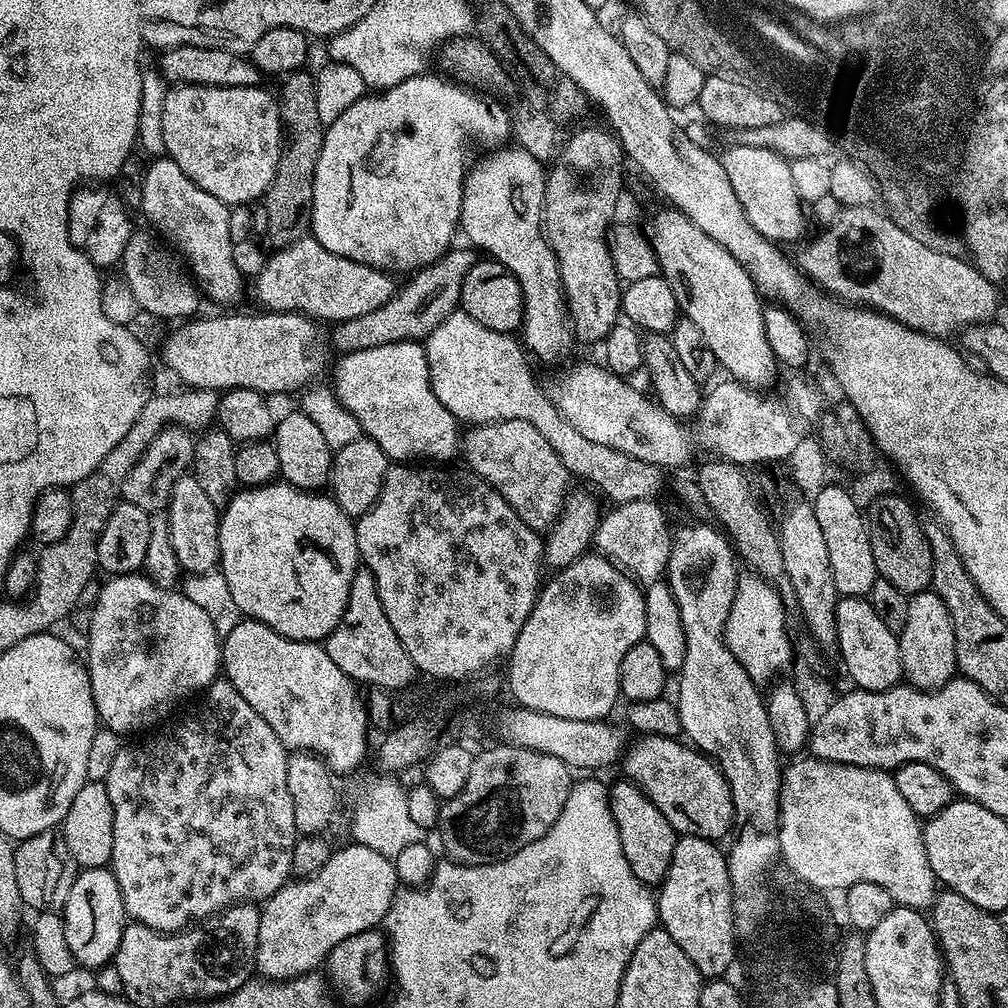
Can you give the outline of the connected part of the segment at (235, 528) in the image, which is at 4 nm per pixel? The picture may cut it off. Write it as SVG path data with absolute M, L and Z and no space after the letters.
M273 482L262 484L258 488L245 487L243 490L237 491L236 495L232 497L232 501L220 512L220 563L218 571L226 578L235 605L245 617L270 626L270 630L282 634L288 640L322 642L332 633L334 626L338 626L338 622L346 610L346 598L350 594L350 582L354 582L354 574L356 569L361 567L361 564L353 517L347 516L336 505L331 495L321 494L316 490L296 488L287 482Z

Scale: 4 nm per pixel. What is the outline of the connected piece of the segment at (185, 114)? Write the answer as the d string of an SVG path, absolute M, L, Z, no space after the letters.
M172 86L166 94L166 102L162 102L162 142L167 159L178 162L182 174L186 174L194 186L206 190L206 194L214 194L214 198L229 206L248 206L267 192L280 161L280 105L277 97L273 93L271 96L264 86Z

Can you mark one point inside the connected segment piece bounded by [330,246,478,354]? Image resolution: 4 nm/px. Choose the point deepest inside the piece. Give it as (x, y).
(430, 294)

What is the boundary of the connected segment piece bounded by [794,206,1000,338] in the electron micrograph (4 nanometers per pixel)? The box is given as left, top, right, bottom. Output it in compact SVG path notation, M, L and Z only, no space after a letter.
M872 206L844 208L838 219L821 231L824 232L821 236L814 237L800 253L795 253L795 263L817 289L849 306L882 312L927 336L948 338L951 332L959 333L970 324L986 324L997 319L1000 292L996 288L999 287L987 280L975 264L967 259L959 260L953 253L936 256L935 252L921 246L917 239L898 226L892 217L874 209Z

